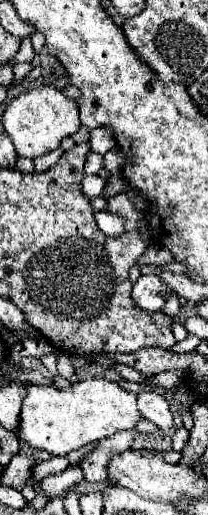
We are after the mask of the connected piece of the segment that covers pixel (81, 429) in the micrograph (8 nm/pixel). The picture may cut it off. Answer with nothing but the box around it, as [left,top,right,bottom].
[16,379,140,455]

